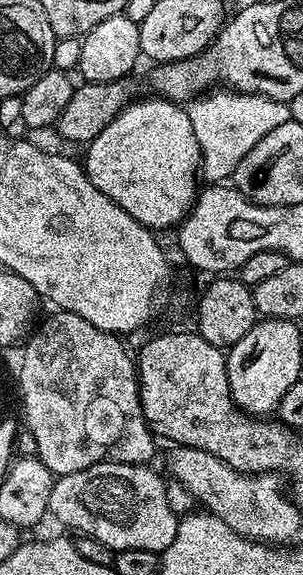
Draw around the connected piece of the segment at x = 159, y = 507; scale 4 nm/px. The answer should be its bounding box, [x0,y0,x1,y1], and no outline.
[49,463,180,552]

